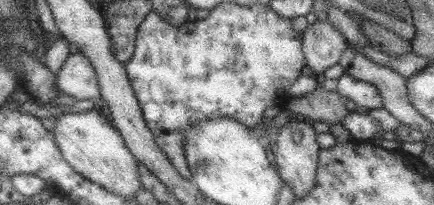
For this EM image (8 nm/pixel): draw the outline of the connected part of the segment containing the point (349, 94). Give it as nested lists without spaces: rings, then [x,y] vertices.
[[[345,72],[337,78],[335,92],[340,94],[343,99],[349,98],[357,106],[363,106],[365,110],[383,106],[381,95],[375,86],[353,78]]]

